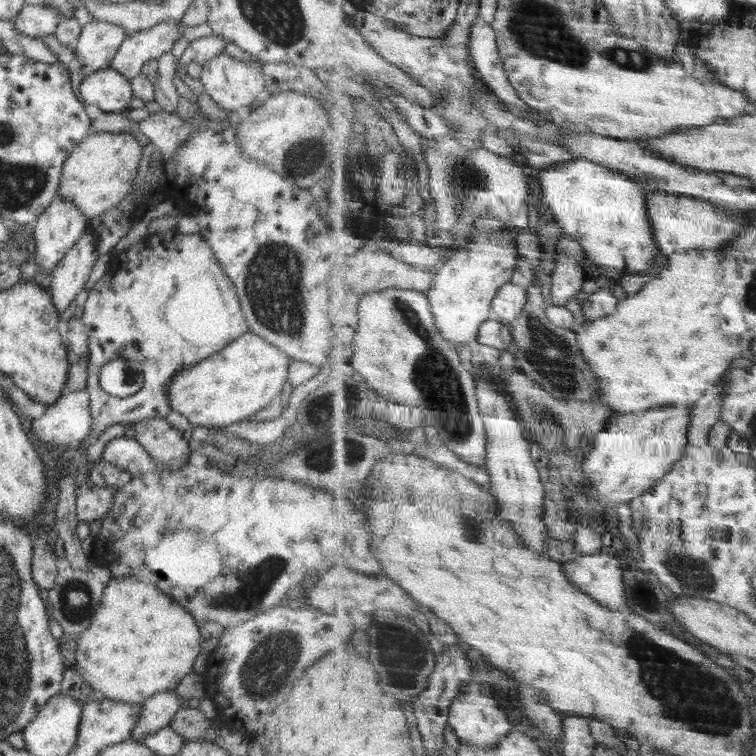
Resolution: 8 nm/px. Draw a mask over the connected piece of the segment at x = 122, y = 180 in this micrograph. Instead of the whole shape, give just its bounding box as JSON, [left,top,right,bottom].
[57,132,144,219]

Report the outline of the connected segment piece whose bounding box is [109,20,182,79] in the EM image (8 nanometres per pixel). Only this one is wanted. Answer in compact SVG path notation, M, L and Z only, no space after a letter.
M168 20L148 30L138 31L125 38L113 56L109 66L124 78L138 76L148 60L157 59L172 50L172 46L182 33L178 28L181 21Z

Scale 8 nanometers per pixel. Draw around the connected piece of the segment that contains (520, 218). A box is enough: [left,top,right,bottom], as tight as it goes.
[421,135,534,232]

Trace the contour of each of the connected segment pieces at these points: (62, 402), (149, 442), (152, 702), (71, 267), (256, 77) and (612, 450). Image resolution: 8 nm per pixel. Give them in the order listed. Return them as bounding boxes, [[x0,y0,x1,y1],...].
[[32,389,92,451],[134,419,189,468],[131,691,180,742],[48,231,98,313],[199,53,266,113],[582,407,692,508]]

